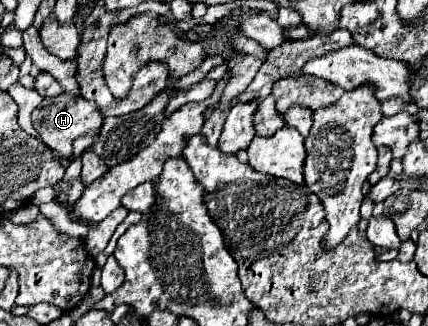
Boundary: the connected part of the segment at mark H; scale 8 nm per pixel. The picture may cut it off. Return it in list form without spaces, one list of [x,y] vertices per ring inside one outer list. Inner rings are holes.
[[[60,94],[56,98],[44,98],[40,106],[32,112],[32,124],[36,132],[40,134],[40,140],[52,148],[58,150],[64,158],[72,158],[72,144],[80,136],[92,136],[98,134],[102,126],[102,114],[98,106],[84,98],[74,98],[70,94]]]

